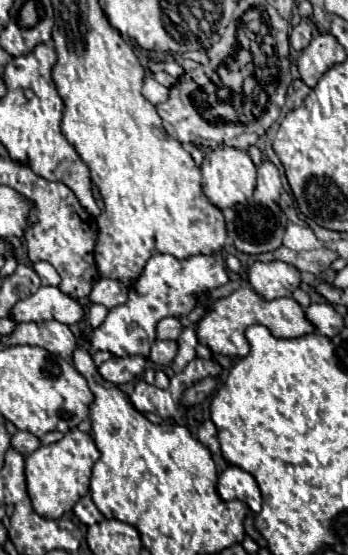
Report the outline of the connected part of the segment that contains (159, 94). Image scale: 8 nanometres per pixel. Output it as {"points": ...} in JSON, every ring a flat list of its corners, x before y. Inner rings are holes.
{"points":[[147,75,145,77,145,87,143,87,143,95,153,103,153,105,159,105,159,103,163,103,165,99,167,99,167,95,169,95,169,89,167,87,163,87,161,83,157,83,151,75]]}

